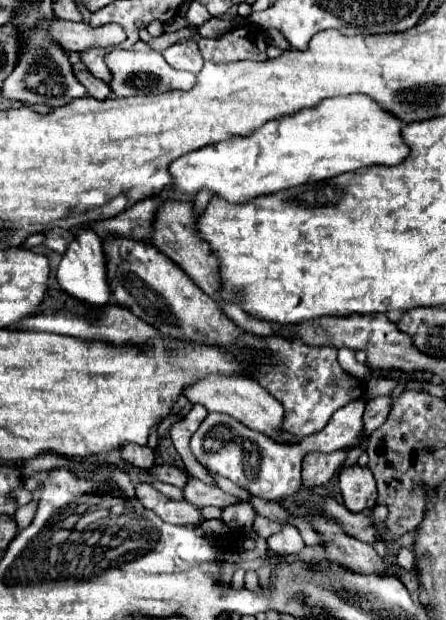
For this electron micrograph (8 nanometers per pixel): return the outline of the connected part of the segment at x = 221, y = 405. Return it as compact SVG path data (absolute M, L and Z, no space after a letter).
M209 375L201 383L195 383L193 387L189 387L189 391L185 391L185 397L191 403L201 403L203 407L207 407L209 413L231 415L233 419L241 421L243 425L265 433L265 435L273 437L275 441L279 441L279 437L283 433L285 407L281 405L281 401L277 401L273 395L269 395L269 391L265 391L255 379Z

